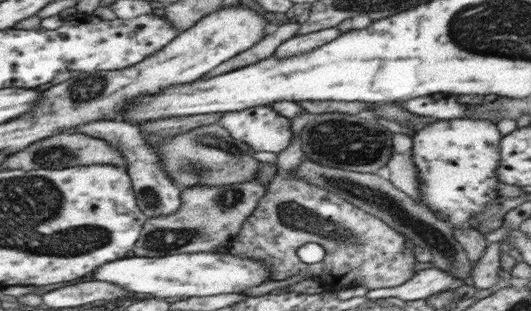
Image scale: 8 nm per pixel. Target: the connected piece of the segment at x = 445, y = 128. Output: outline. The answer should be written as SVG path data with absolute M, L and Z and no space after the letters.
M445 120L445 122L433 122L419 132L413 134L412 163L417 171L419 179L419 197L421 204L434 214L445 216L446 223L454 228L469 227L467 221L485 209L487 203L497 199L497 184L499 178L495 171L500 166L500 140L502 136L497 131L495 123L487 120Z

